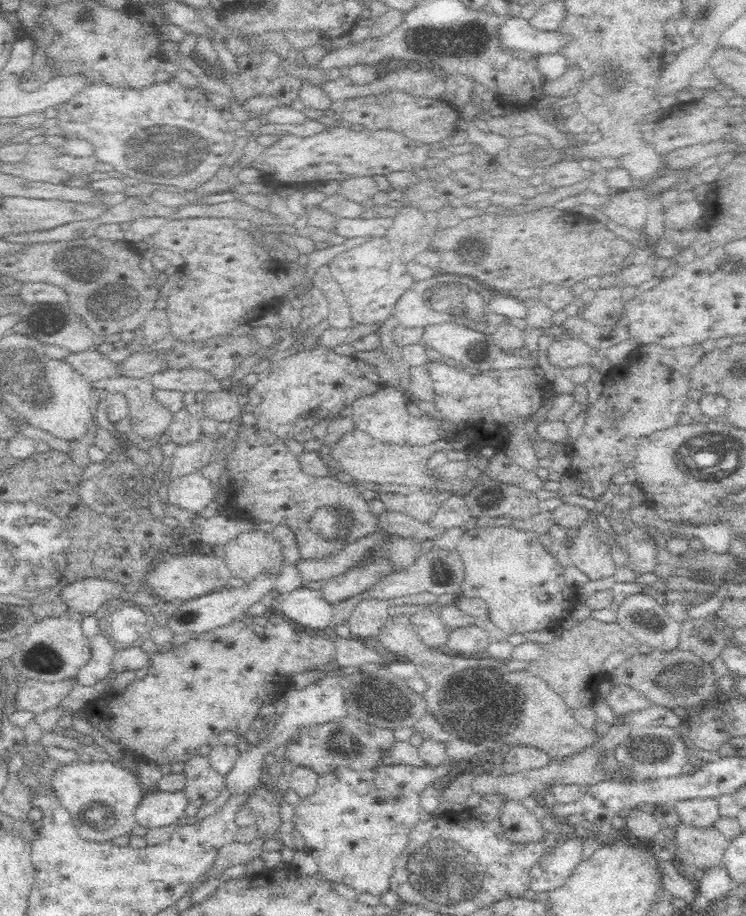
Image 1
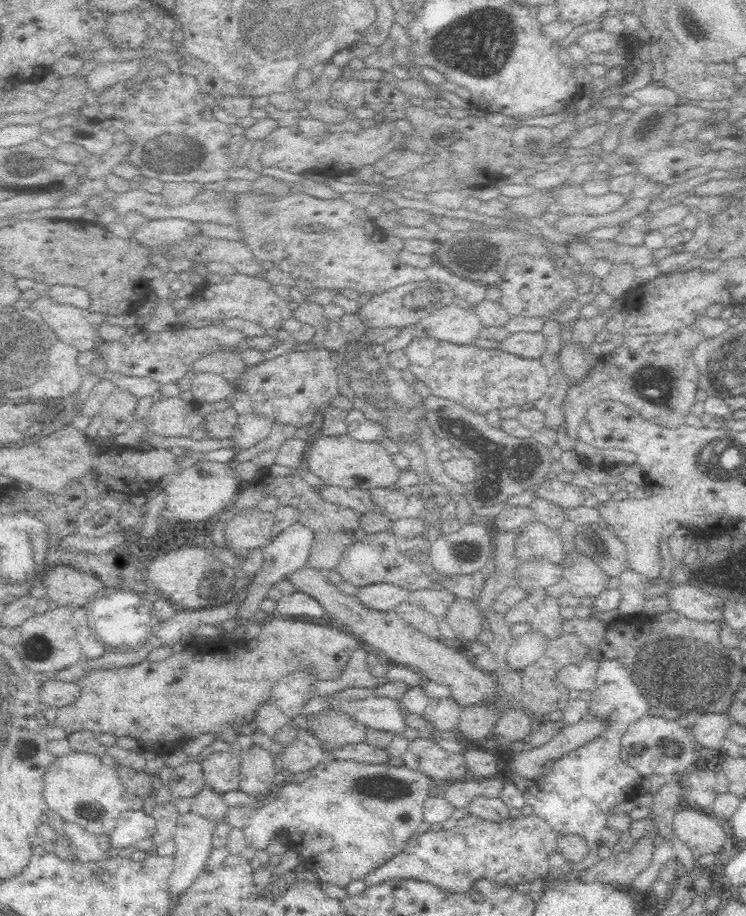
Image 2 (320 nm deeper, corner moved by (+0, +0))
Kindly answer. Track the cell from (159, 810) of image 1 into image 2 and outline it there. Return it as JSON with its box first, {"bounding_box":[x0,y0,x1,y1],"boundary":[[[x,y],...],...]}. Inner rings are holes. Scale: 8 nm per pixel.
{"bounding_box":[110,808,156,852],"boundary":[[[130,808],[117,817],[116,824],[112,828],[110,846],[118,852],[122,852],[122,848],[126,848],[128,852],[139,840],[151,837],[155,830],[156,821],[150,811],[146,808],[133,811]]]}

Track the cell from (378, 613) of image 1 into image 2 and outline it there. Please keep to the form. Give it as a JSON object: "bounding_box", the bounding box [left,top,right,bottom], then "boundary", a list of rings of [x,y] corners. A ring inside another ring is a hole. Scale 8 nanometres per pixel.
{"bounding_box":[355,582,409,612],"boundary":[[[383,582],[358,587],[355,595],[367,608],[388,612],[394,611],[396,606],[406,601],[409,591],[399,586]]]}

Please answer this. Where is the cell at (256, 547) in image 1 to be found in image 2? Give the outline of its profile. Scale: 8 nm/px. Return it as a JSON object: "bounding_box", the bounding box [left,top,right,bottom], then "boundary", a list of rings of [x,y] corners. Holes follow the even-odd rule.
{"bounding_box":[226,508,274,558],"boundary":[[[246,508],[226,524],[226,542],[236,554],[244,558],[254,548],[266,547],[272,542],[270,528],[274,522],[273,512],[261,512],[258,508]]]}

